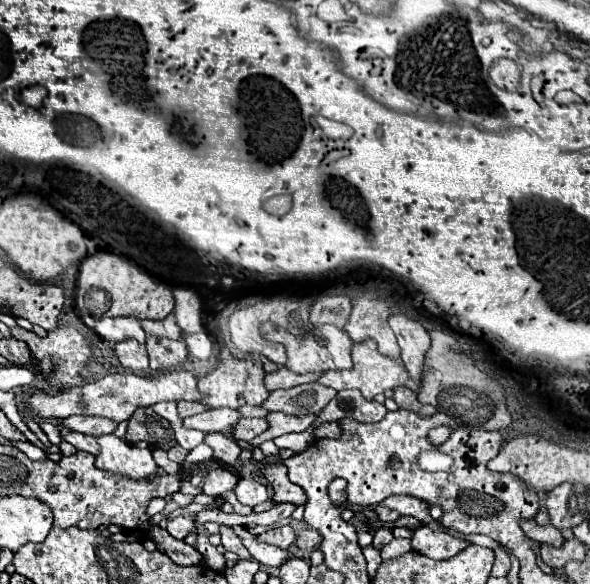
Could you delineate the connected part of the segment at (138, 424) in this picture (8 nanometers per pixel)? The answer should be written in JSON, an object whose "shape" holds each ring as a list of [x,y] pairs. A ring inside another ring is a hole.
{"shape":[[[151,407],[137,409],[137,413],[129,419],[127,441],[145,441],[163,451],[169,451],[177,445],[171,425],[167,421],[161,421],[161,417],[157,417],[157,413]]]}

